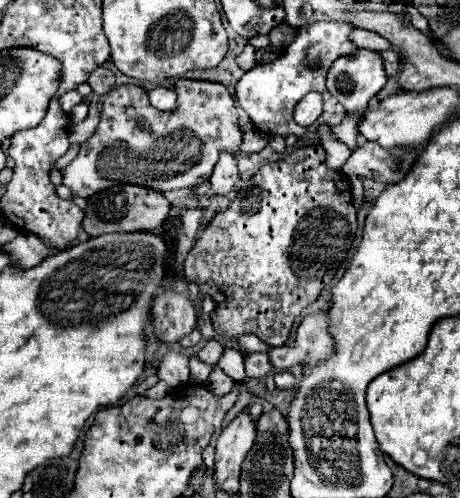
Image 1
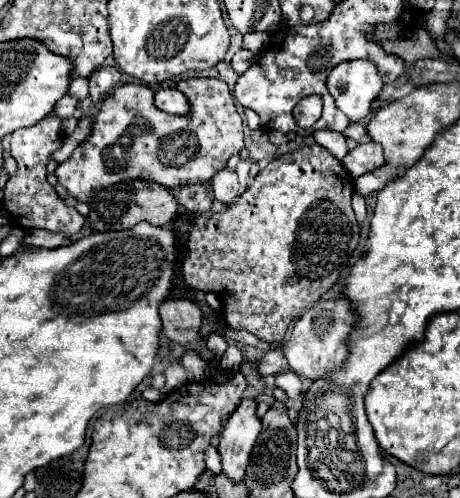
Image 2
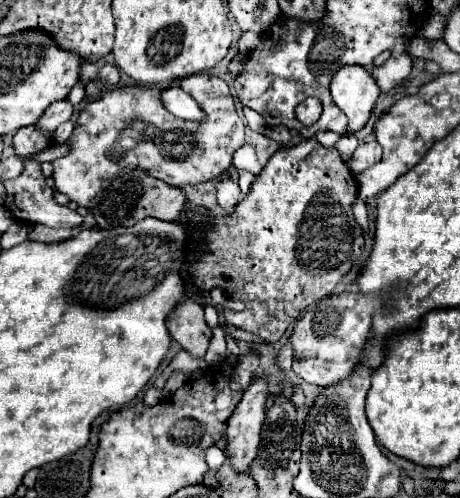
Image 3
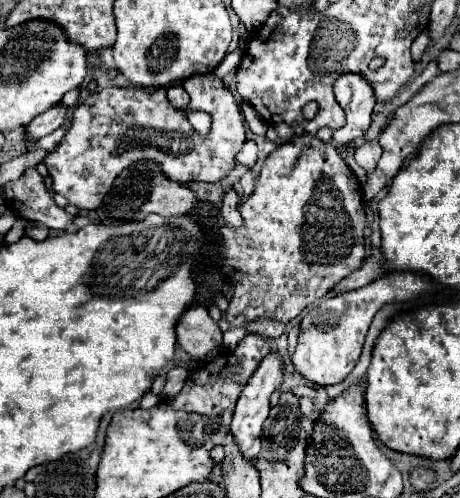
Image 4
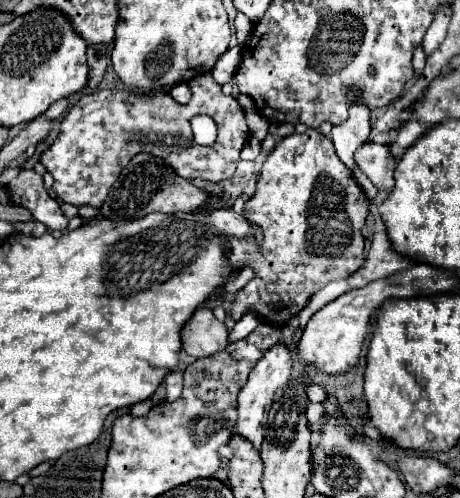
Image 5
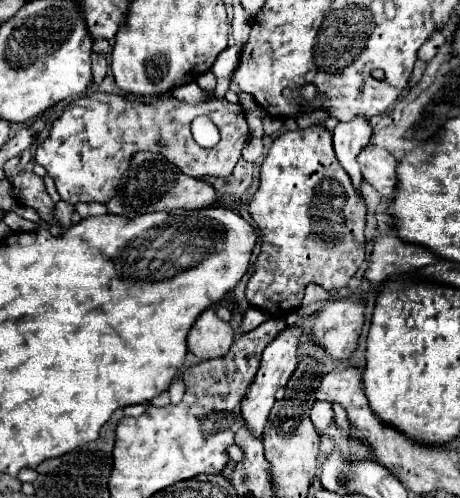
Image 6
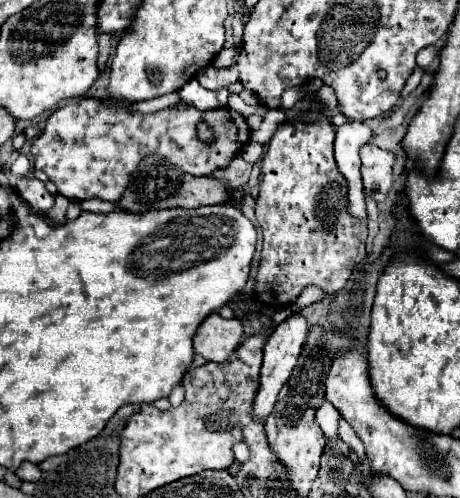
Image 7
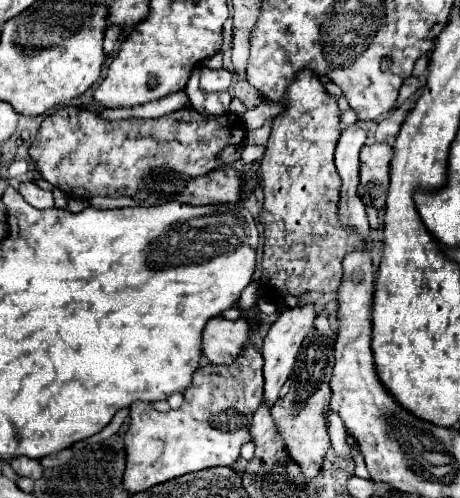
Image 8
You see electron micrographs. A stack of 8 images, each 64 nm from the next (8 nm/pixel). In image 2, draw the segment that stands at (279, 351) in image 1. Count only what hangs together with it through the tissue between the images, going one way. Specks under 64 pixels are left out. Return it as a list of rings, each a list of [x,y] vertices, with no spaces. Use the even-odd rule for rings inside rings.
[[[336,298],[336,300],[326,300],[318,302],[312,308],[304,312],[302,318],[296,320],[292,336],[288,342],[282,344],[282,352],[288,360],[288,366],[304,376],[304,380],[312,382],[320,376],[324,376],[330,370],[336,370],[346,356],[346,340],[350,336],[350,330],[354,328],[354,314],[348,308],[348,300]]]

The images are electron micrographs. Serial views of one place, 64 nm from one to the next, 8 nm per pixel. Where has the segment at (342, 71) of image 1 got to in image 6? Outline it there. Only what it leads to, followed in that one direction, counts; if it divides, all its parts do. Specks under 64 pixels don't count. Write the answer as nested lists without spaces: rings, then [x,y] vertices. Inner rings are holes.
[[[354,116],[350,122],[340,122],[332,130],[336,158],[340,160],[344,170],[350,174],[352,184],[358,190],[360,190],[362,174],[360,174],[360,168],[358,168],[356,156],[370,142],[370,136],[372,136],[372,128],[370,128],[366,116]]]

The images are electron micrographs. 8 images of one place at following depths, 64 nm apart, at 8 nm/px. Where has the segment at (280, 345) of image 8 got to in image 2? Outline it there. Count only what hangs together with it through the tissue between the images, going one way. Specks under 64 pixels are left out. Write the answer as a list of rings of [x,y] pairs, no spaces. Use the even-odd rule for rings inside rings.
[[[242,400],[242,404],[226,422],[218,444],[218,452],[222,458],[222,474],[232,482],[242,480],[258,434],[260,418],[256,416],[256,402]]]

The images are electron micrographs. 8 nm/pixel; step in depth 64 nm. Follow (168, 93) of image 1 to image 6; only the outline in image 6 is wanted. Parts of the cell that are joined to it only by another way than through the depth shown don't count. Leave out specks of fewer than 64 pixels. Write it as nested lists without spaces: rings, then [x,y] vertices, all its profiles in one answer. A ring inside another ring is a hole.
[[[190,82],[190,84],[184,84],[184,86],[178,86],[172,90],[172,96],[182,100],[182,102],[190,102],[190,104],[196,104],[198,100],[204,100],[204,90],[200,86],[196,86],[196,82]]]

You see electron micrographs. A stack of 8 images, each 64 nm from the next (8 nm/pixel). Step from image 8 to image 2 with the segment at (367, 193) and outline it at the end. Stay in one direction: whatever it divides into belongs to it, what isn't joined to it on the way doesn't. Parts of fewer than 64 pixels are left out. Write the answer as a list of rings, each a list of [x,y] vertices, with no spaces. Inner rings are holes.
[[[376,142],[358,144],[342,160],[342,166],[348,170],[348,174],[352,178],[358,178],[362,174],[374,172],[374,170],[378,170],[384,164],[386,164],[386,160],[384,160],[384,154],[382,154],[382,146],[376,144]]]

